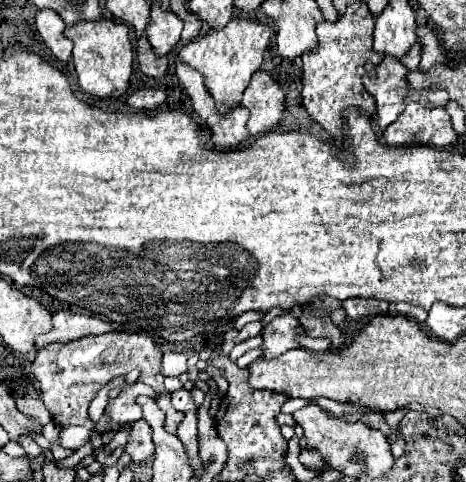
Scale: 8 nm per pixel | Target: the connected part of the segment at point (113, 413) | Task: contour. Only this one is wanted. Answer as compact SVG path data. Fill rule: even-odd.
M136 382L132 388L124 390L120 396L112 398L112 402L108 402L104 416L108 420L114 420L118 424L128 424L128 422L136 422L142 418L142 408L136 404L136 396L158 396L148 384L144 382Z

